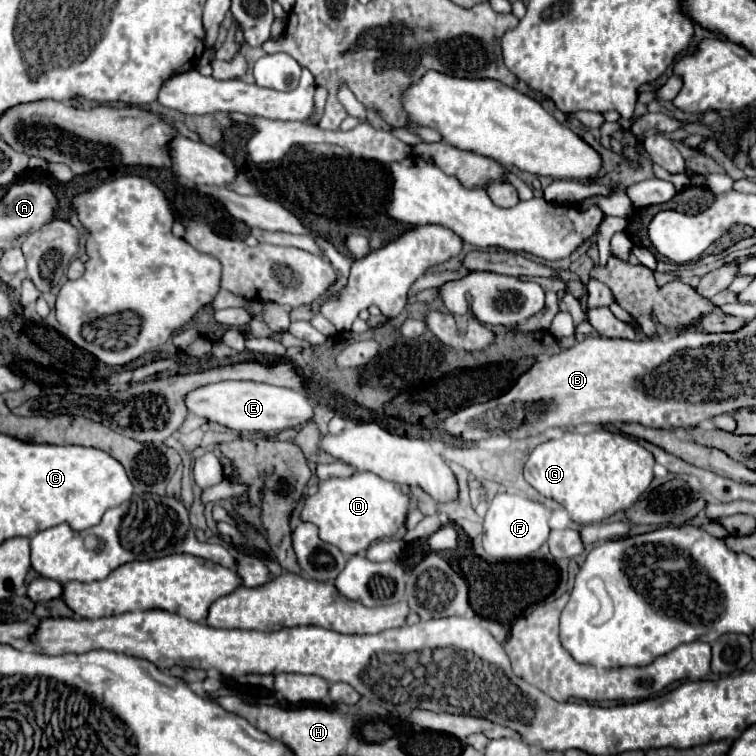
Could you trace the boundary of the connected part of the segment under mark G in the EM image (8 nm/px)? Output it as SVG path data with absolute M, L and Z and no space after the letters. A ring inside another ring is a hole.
M596 429L590 433L564 433L560 439L538 445L524 465L524 479L540 495L560 503L574 523L588 525L632 507L652 483L652 467L654 457L634 439Z

